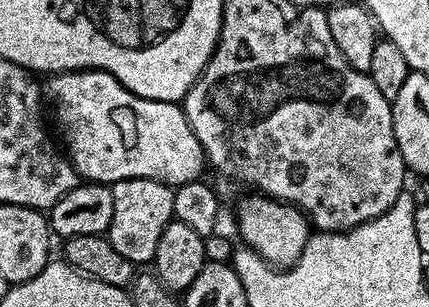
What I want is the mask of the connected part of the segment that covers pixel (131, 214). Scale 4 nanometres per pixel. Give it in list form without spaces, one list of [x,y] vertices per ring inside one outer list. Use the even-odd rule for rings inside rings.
[[[122,179],[110,184],[113,193],[113,221],[105,232],[107,240],[121,253],[121,257],[129,257],[136,265],[150,264],[157,253],[157,241],[161,241],[161,233],[175,219],[173,213],[174,190],[161,181],[152,179]]]

